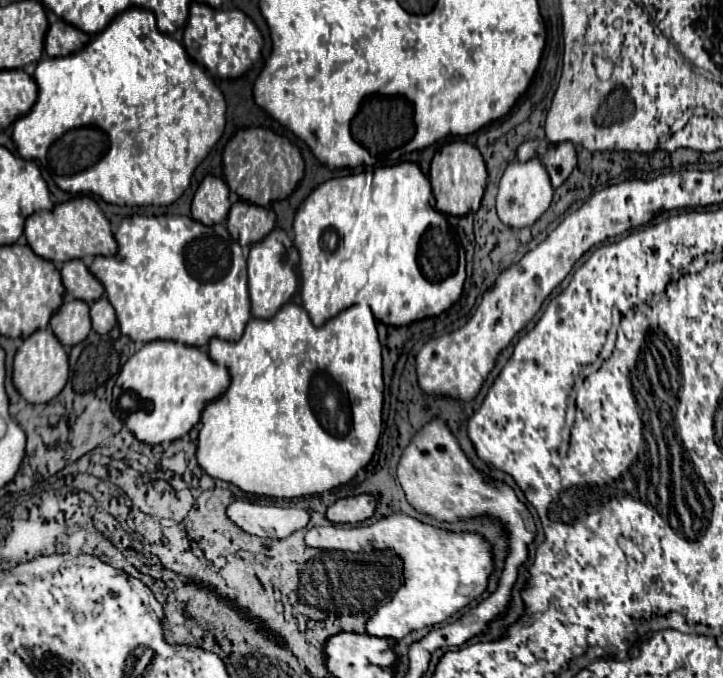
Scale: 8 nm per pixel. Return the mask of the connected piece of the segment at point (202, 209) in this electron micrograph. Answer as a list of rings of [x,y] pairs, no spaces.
[[[206,176],[194,194],[192,218],[206,226],[212,226],[222,222],[228,210],[230,210],[230,200],[226,182],[216,176]]]

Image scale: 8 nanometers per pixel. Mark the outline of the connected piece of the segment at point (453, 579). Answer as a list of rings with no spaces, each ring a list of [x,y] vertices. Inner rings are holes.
[[[388,514],[370,526],[316,526],[306,532],[306,544],[322,550],[350,550],[378,554],[392,550],[404,562],[404,586],[382,606],[368,622],[366,632],[378,638],[404,638],[412,630],[440,624],[468,606],[488,588],[488,576],[494,572],[492,546],[472,532],[452,532],[424,524],[408,514]]]

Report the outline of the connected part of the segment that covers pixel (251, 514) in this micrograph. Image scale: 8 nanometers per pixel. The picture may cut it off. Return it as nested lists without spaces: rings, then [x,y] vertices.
[[[236,500],[228,506],[228,518],[248,534],[264,538],[286,538],[292,532],[304,528],[310,520],[310,514],[304,508],[262,506]]]

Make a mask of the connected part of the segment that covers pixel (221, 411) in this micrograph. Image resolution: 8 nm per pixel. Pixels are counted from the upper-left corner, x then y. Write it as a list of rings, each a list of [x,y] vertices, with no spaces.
[[[358,302],[346,310],[342,310],[342,314],[330,318],[330,322],[326,322],[324,326],[316,328],[310,320],[310,316],[306,314],[306,310],[298,304],[286,304],[278,310],[276,316],[268,318],[268,320],[260,320],[260,318],[250,318],[244,336],[238,342],[228,342],[228,340],[220,340],[220,338],[212,338],[210,340],[210,358],[222,366],[226,366],[230,370],[232,376],[232,384],[228,388],[226,394],[222,394],[220,400],[210,402],[204,412],[202,412],[202,420],[200,420],[200,434],[198,434],[198,464],[202,466],[204,472],[208,472],[214,478],[226,480],[236,484],[240,490],[248,492],[248,494],[258,494],[258,496],[274,496],[274,498],[298,498],[298,496],[312,496],[312,494],[322,494],[326,490],[332,490],[336,486],[346,484],[348,480],[352,480],[356,476],[356,472],[360,468],[364,468],[370,458],[376,452],[376,444],[378,444],[382,429],[382,408],[383,408],[383,366],[382,366],[382,346],[378,342],[378,332],[376,332],[376,316],[372,316],[372,310],[366,302]]]

